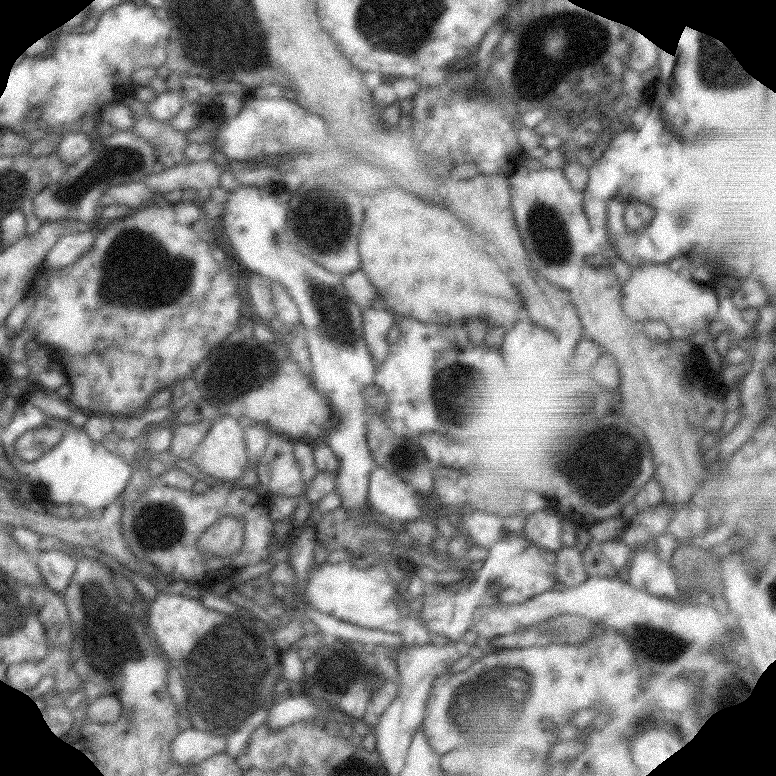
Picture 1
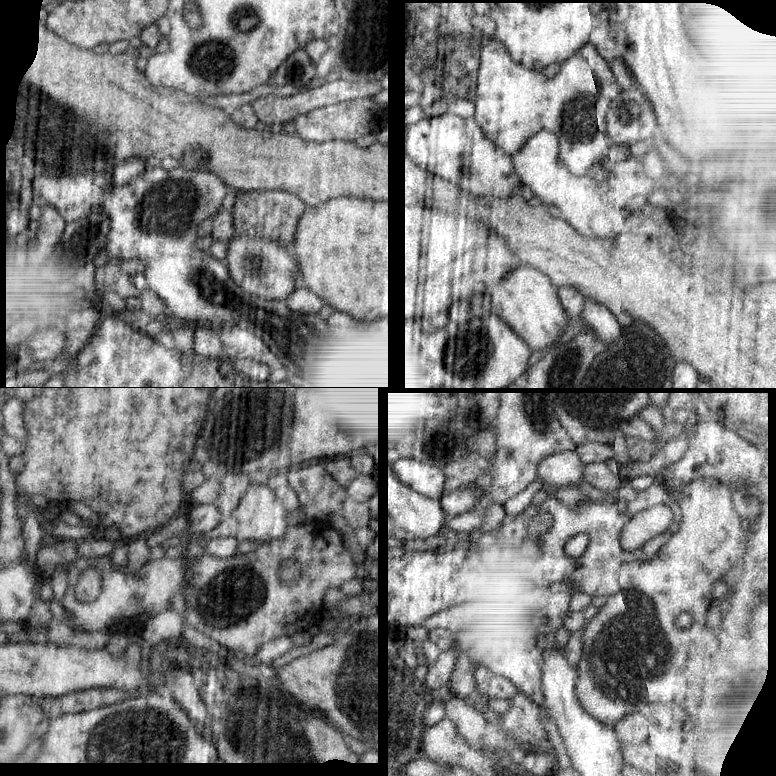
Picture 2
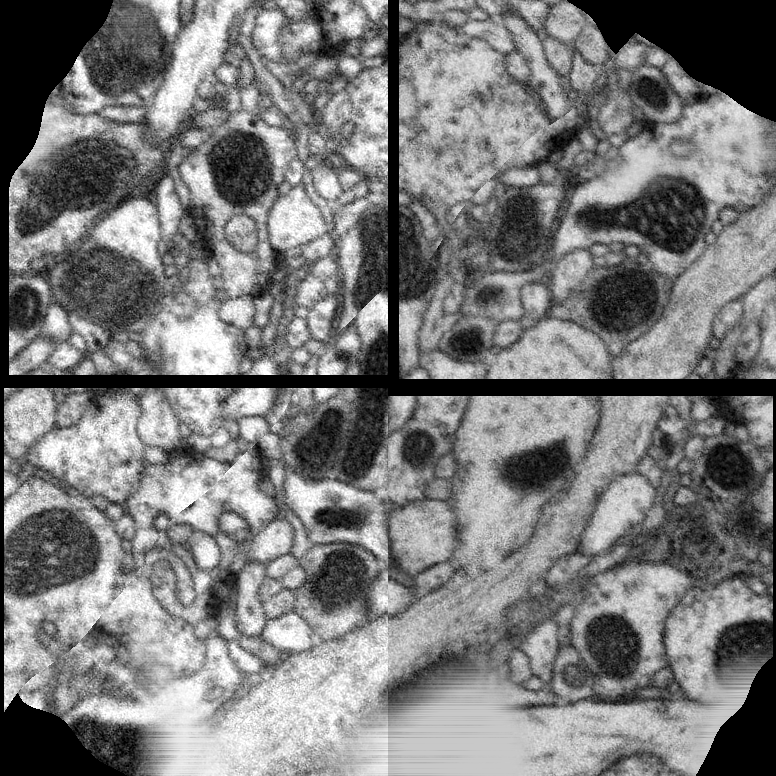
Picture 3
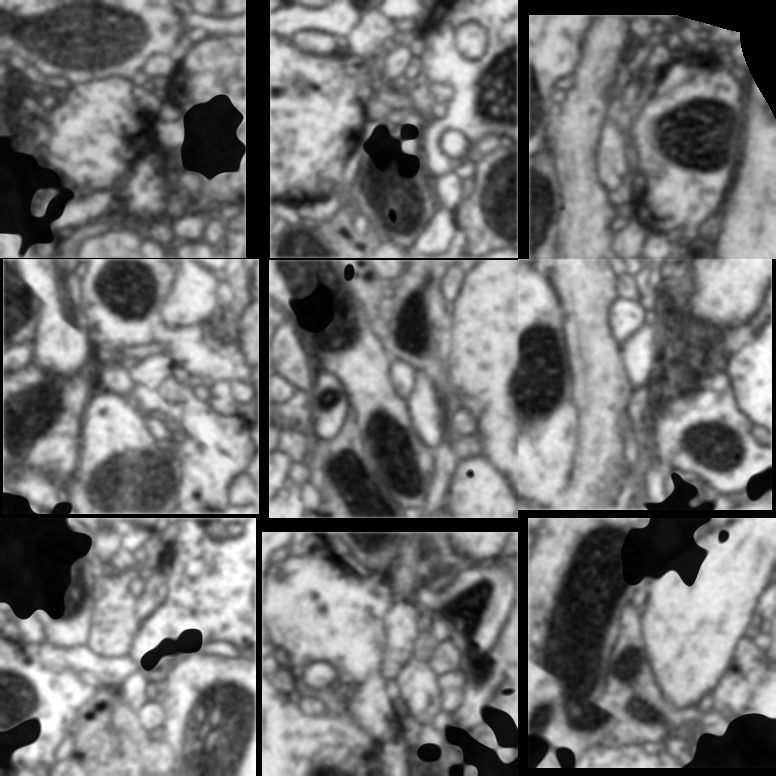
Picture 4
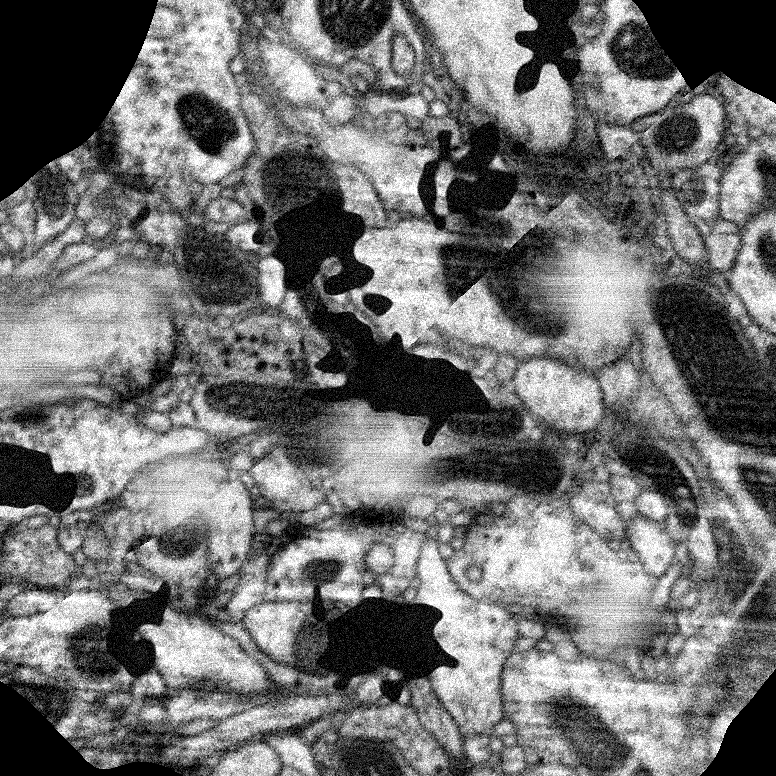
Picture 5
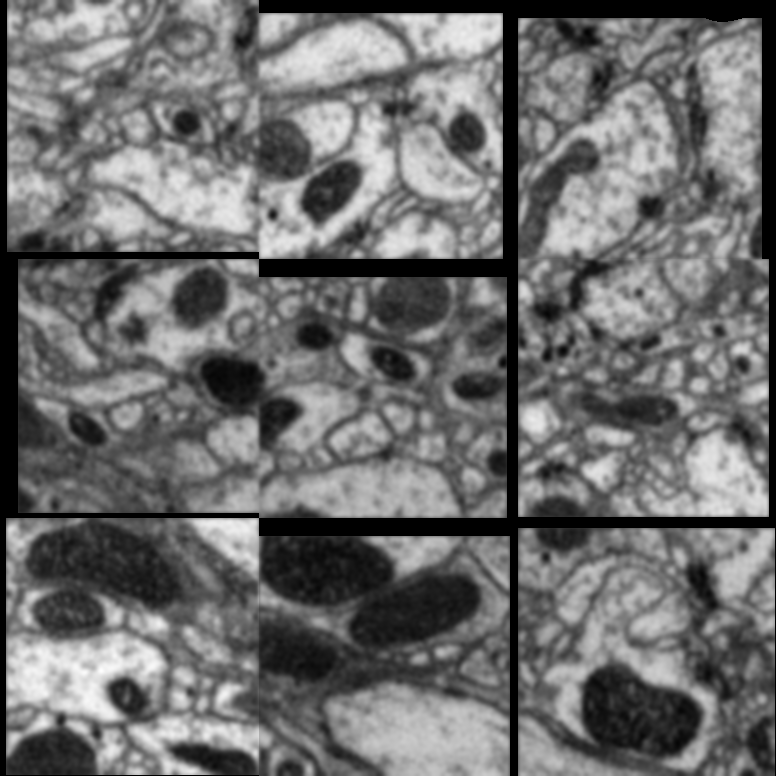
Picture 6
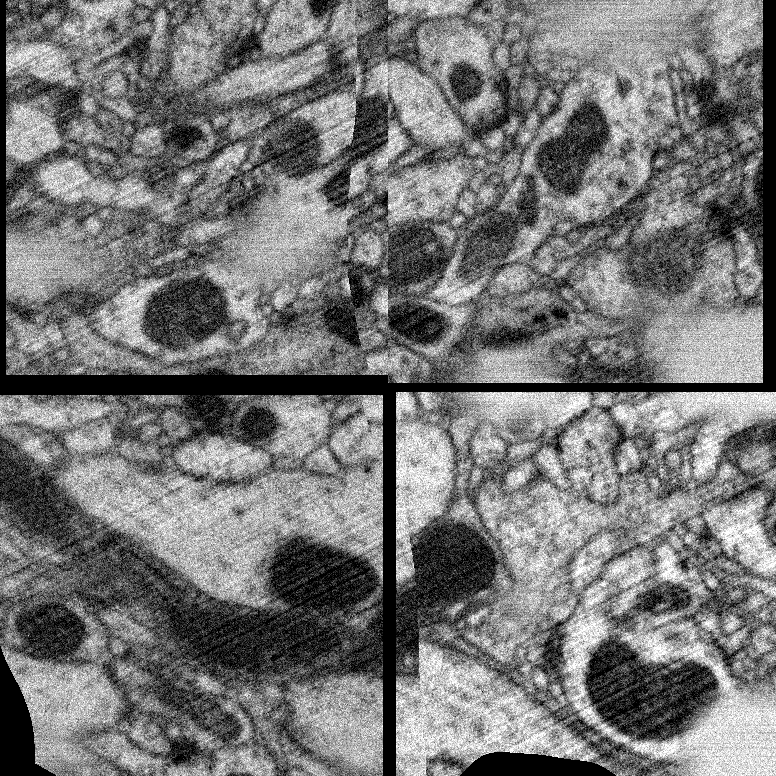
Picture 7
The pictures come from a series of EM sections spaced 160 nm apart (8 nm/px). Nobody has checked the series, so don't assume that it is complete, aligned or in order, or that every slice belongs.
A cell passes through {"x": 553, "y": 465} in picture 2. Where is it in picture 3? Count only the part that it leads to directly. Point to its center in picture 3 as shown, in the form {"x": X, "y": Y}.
{"x": 276, "y": 538}

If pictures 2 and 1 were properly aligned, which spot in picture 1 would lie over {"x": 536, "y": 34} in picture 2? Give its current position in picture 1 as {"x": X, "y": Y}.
{"x": 686, "y": 110}

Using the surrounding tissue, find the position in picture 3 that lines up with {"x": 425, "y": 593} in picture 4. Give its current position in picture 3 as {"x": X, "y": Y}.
{"x": 317, "y": 564}

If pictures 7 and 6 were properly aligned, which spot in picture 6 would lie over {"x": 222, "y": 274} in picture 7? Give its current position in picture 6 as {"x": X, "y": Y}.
{"x": 233, "y": 265}

